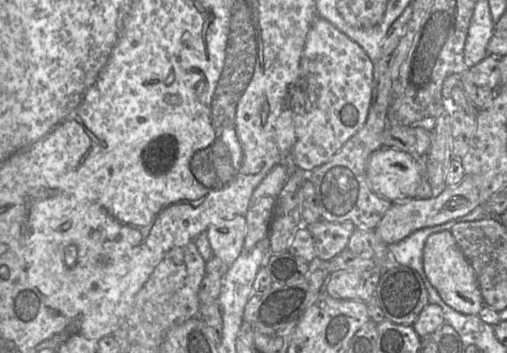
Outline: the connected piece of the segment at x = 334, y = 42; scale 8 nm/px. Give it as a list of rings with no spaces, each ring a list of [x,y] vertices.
[[[318,17],[308,32],[302,54],[299,79],[283,107],[293,110],[296,141],[291,149],[293,165],[311,172],[329,161],[365,124],[373,101],[374,62],[353,40],[327,20]]]

